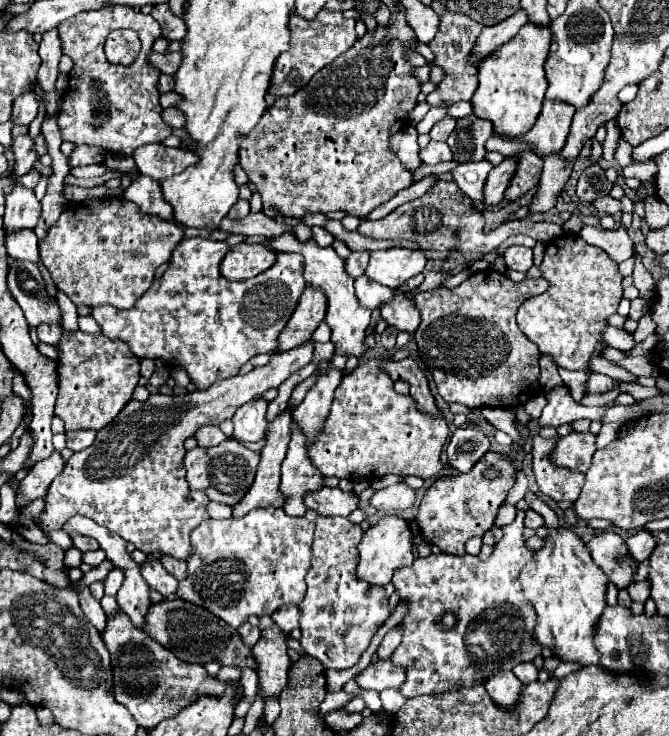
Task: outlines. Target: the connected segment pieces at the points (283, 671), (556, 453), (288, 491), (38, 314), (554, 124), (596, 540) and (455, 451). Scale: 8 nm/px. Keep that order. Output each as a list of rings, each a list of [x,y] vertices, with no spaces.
[[[271,625],[261,631],[261,639],[253,647],[253,655],[259,663],[259,683],[263,689],[263,697],[279,697],[283,687],[287,685],[291,661],[287,657],[287,633]]]
[[[569,433],[567,437],[561,437],[553,449],[553,463],[559,467],[567,467],[579,473],[585,473],[591,465],[595,447],[595,435],[593,433]]]
[[[295,425],[297,431],[291,435],[283,467],[281,467],[281,491],[287,495],[287,503],[283,505],[283,511],[291,517],[303,517],[305,507],[305,495],[319,491],[325,487],[325,477],[319,473],[319,469],[313,467],[309,455],[307,455],[307,437],[303,435],[301,427]]]
[[[17,259],[7,273],[7,287],[11,297],[19,303],[31,327],[41,323],[59,323],[61,309],[47,297],[45,281],[35,263]]]
[[[545,99],[543,109],[531,131],[521,137],[509,137],[509,139],[511,141],[523,139],[533,143],[535,153],[541,157],[549,153],[557,153],[563,149],[573,115],[575,115],[575,107],[571,107],[569,103],[551,103],[551,99]]]
[[[603,531],[595,535],[591,541],[587,541],[587,549],[593,561],[609,577],[609,583],[619,589],[627,589],[631,585],[633,575],[637,573],[637,563],[631,559],[625,541],[617,533]]]
[[[459,427],[449,439],[447,463],[459,473],[467,473],[487,451],[489,451],[489,437],[483,433],[483,429]]]

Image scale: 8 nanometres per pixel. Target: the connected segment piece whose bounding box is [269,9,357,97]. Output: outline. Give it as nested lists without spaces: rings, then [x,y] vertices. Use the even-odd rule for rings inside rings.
[[[323,9],[313,21],[291,19],[291,47],[287,53],[281,53],[271,77],[269,93],[275,97],[287,97],[299,91],[319,69],[331,63],[331,59],[345,53],[355,43],[355,21],[345,19],[341,11]]]

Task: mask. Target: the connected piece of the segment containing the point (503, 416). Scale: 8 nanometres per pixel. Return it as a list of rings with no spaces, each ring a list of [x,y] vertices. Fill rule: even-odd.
[[[482,407],[481,414],[489,421],[495,428],[505,432],[513,439],[511,451],[522,450],[519,445],[521,436],[514,426],[515,415],[507,412],[503,407]]]

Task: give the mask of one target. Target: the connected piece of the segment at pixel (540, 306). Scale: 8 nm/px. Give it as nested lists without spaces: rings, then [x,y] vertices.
[[[563,233],[547,245],[539,269],[551,285],[543,295],[531,297],[519,307],[519,329],[541,353],[551,355],[559,367],[571,371],[587,369],[589,359],[597,357],[603,349],[599,333],[605,327],[605,319],[617,311],[623,295],[623,277],[617,271],[617,263],[603,249],[587,245],[577,235]]]

